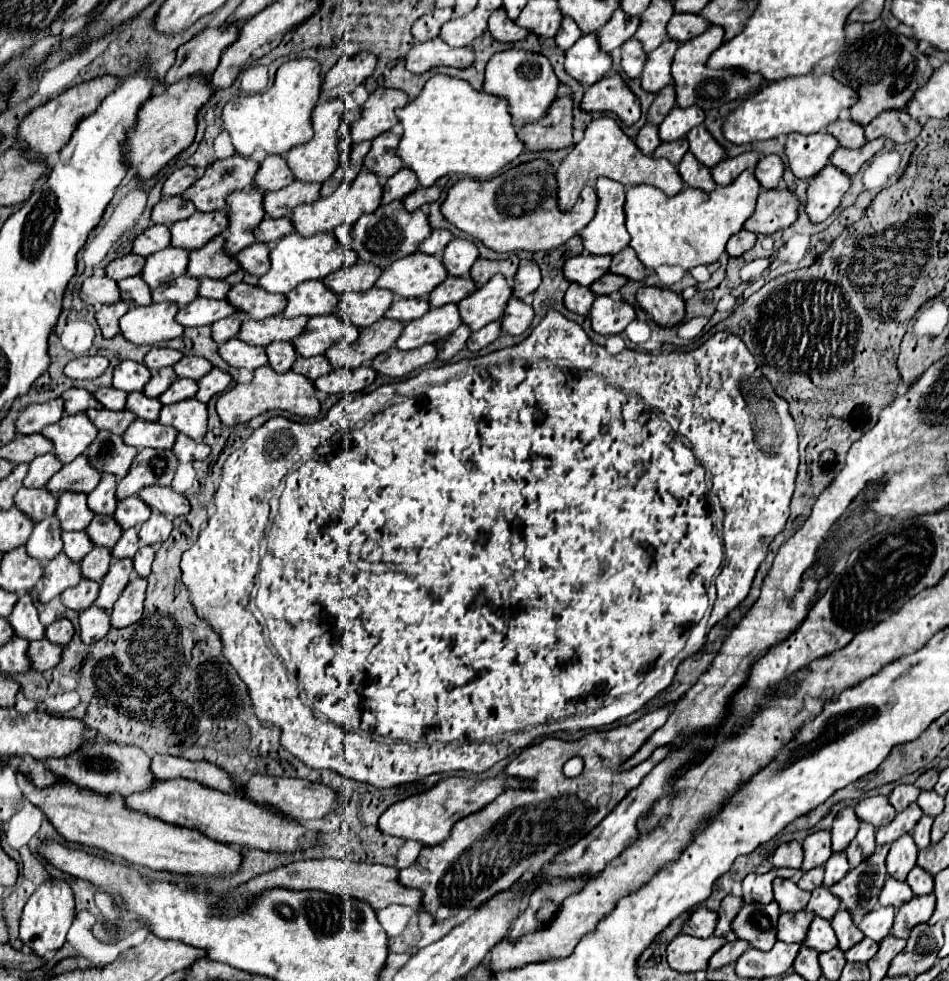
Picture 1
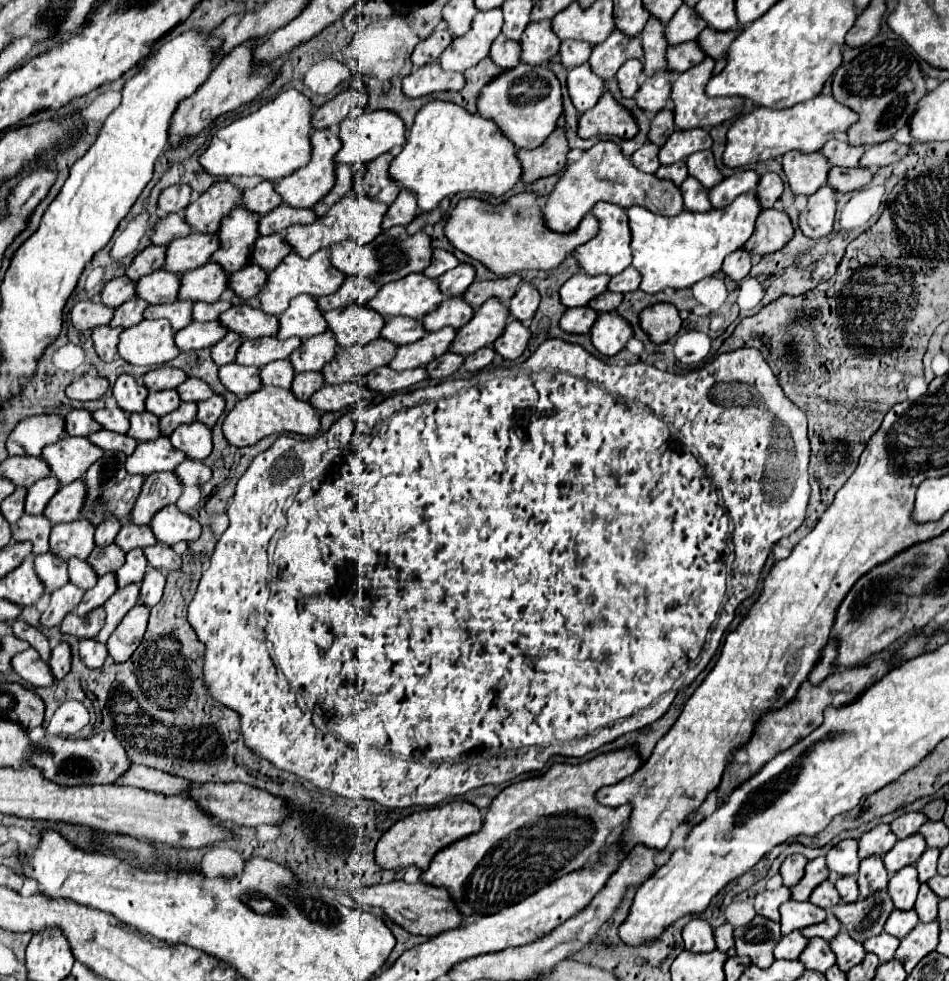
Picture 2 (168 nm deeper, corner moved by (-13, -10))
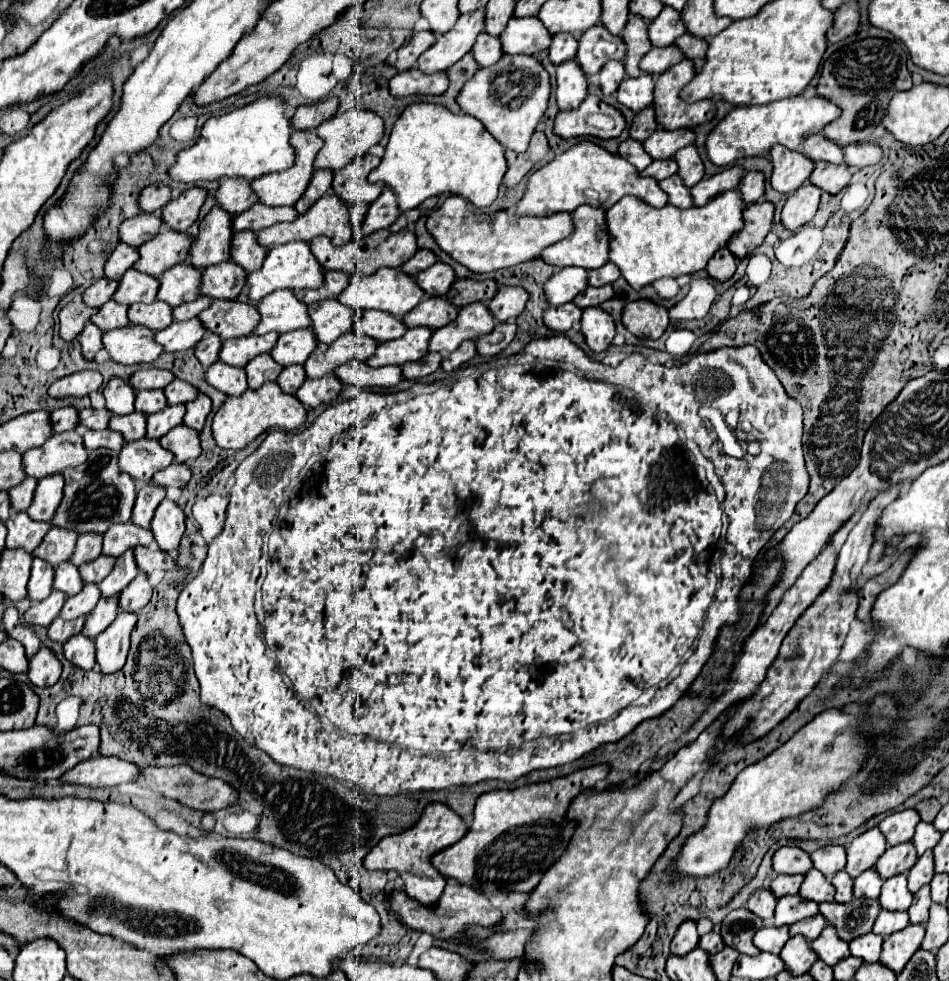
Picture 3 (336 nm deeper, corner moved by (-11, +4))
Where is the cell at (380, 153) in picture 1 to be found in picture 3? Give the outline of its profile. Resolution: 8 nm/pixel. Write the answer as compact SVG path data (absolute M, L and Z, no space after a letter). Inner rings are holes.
M367 154L367 156L355 158L351 164L335 172L333 192L347 204L359 204L365 200L373 202L383 192L385 184L367 184L367 176L371 168L367 164L379 164L379 158Z

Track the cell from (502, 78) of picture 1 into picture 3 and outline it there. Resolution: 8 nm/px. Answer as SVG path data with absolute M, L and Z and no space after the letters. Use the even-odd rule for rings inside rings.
M503 56L495 66L479 68L463 86L457 102L463 112L479 118L485 128L505 146L515 152L525 152L537 124L547 112L551 82L547 70L533 56Z

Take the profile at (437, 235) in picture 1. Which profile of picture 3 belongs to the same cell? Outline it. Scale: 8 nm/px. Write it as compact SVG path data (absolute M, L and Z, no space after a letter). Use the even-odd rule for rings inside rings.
M421 248L421 250L417 250L417 254L407 262L407 264L403 264L403 272L407 272L409 276L417 276L421 270L425 270L425 268L429 268L429 266L433 266L437 262L437 256L431 252L431 250L427 250L427 248Z

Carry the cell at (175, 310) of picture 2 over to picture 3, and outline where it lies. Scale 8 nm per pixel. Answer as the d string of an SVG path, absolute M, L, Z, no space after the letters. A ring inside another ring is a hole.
M155 300L151 304L131 304L129 308L129 322L131 324L143 324L155 332L167 328L167 324L173 322L171 308L163 304L161 300Z

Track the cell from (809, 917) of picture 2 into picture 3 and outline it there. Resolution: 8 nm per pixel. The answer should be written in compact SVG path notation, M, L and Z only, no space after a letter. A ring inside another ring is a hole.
M799 894L795 896L781 896L777 900L777 910L775 910L775 926L791 926L803 918L815 916L819 912L819 904L813 900L805 900Z

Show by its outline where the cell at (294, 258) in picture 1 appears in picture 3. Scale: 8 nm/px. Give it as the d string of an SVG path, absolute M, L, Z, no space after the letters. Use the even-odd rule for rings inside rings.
M307 242L281 244L279 248L269 250L269 254L259 270L247 274L247 284L251 286L249 298L253 302L257 302L279 288L291 288L291 290L319 288L323 284L323 276L325 276L325 272L323 272L323 268L319 268L319 260L315 260L315 256L311 256L311 246Z

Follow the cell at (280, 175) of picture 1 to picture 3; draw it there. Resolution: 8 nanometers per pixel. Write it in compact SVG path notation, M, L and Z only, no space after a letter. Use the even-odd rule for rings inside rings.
M225 180L215 194L219 206L229 214L241 214L249 210L257 200L255 192L251 192L249 180Z

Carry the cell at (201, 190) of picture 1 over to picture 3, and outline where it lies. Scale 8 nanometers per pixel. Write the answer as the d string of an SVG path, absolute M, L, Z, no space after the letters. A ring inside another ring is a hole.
M187 188L179 198L171 200L163 212L161 218L165 224L169 224L173 230L185 232L197 218L199 218L199 208L207 200L207 190L205 188Z

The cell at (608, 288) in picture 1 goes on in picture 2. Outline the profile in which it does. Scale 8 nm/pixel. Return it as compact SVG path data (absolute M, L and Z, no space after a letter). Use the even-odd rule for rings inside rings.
M603 292L601 296L593 298L587 306L593 308L595 312L615 312L617 306L621 304L623 296L621 294L609 294L609 292Z

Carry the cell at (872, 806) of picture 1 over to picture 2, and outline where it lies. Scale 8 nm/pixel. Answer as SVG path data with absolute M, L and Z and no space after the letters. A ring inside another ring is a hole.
M879 824L859 840L859 858L865 860L869 856L883 856L895 846L895 842L897 838L893 838L889 824Z

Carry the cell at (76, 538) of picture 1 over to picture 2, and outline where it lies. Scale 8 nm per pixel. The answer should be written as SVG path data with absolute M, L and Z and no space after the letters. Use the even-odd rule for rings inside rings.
M71 558L67 562L67 566L69 566L69 582L71 584L81 588L83 592L93 588L93 584L97 582L97 576L93 576L93 570L89 570L87 562L77 562L75 558Z

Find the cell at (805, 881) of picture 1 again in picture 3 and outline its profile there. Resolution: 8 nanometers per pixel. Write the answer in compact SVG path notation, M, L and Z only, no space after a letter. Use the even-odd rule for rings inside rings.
M811 868L807 874L805 874L805 880L801 884L801 890L799 894L807 900L815 900L815 902L827 902L827 900L833 900L835 896L835 886L815 868Z

